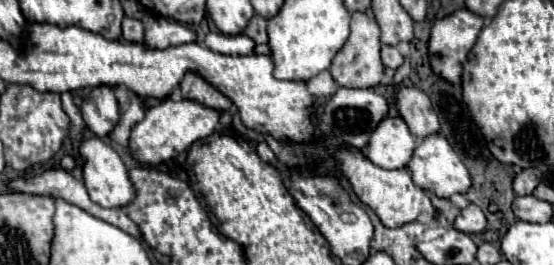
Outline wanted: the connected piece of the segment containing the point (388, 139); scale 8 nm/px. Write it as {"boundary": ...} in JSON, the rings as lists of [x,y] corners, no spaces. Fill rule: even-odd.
{"boundary":[[[400,116],[384,118],[370,134],[366,156],[372,164],[388,170],[406,168],[416,140]]]}

